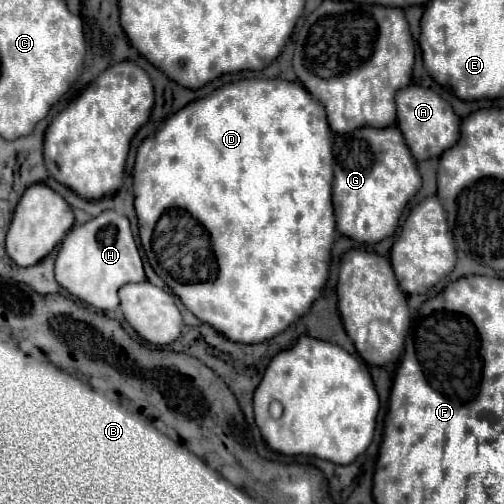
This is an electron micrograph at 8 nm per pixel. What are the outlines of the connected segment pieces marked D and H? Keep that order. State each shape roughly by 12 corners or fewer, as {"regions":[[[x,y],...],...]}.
{"regions":[[[277,78],[168,117],[133,169],[155,273],[263,343],[329,277],[323,105]],[[117,211],[73,227],[55,279],[107,311],[119,289],[145,281],[129,227]]]}

